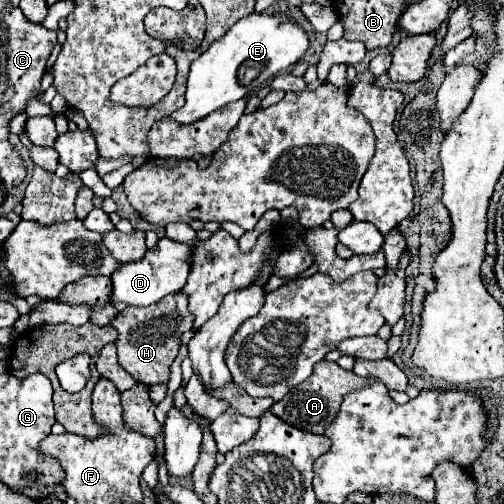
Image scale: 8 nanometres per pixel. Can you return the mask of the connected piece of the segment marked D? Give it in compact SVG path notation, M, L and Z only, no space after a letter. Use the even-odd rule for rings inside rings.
M161 238L157 248L147 250L141 260L121 264L111 276L111 282L113 282L111 302L125 302L129 306L151 306L163 296L179 292L189 274L189 250L191 250L189 244ZM163 260L165 264L159 264Z

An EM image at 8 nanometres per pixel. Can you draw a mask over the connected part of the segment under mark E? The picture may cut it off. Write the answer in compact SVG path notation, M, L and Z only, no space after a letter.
M251 14L237 20L223 38L215 40L211 48L191 64L185 94L187 102L183 108L175 110L171 118L181 124L191 124L205 118L213 110L243 98L251 90L261 88L277 72L297 64L307 48L307 32L287 14Z

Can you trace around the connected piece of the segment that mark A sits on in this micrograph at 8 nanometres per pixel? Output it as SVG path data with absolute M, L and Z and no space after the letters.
M321 360L315 364L313 376L309 380L305 380L303 384L299 384L297 388L293 388L293 392L289 392L289 396L275 402L271 412L299 430L323 434L323 430L333 422L333 418L343 402L343 396L355 388L361 388L361 386L365 386L365 380L361 376L353 374L351 370L341 368L337 362Z

